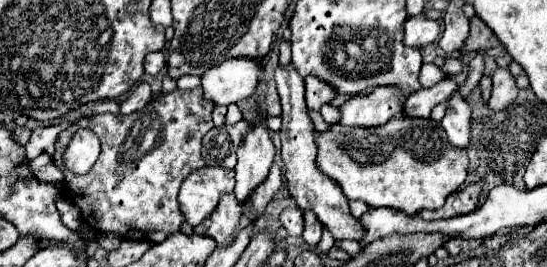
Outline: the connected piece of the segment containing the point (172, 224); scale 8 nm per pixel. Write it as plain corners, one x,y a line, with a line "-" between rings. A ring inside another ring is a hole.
201,87
193,91
175,89
167,95
161,95
159,99
149,101
141,111
135,111
131,115
105,113
91,119
79,119
73,127
65,129
57,139
53,163
59,169
63,169
67,181
65,193
71,195
73,203
81,209
83,221
89,223
99,233
115,233
123,239
139,239
139,241
147,239
153,243
161,243
167,239
167,235
179,231
179,225
185,221
185,217
179,209
177,193
181,183
187,179
187,175
191,175
193,171
205,165
201,157
201,139
209,129
213,129
211,111
213,111
213,103
203,99
-
87,127
99,137
101,155
87,175
71,175
71,171
65,169
63,165
63,153
71,141
71,135
77,129
87,129

